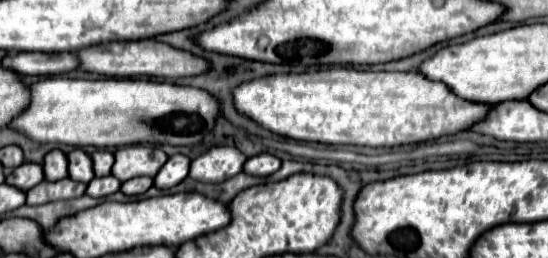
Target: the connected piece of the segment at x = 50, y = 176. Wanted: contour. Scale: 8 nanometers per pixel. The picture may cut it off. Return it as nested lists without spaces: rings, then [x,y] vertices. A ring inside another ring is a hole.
[[[50,150],[44,158],[44,178],[50,180],[50,182],[56,182],[56,180],[62,180],[68,176],[68,160],[66,160],[66,154],[60,152],[60,150]]]

